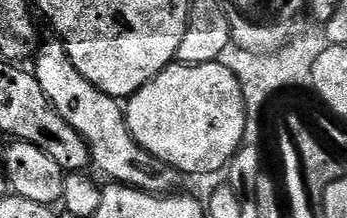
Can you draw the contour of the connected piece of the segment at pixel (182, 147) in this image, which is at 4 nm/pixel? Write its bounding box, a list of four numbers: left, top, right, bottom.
[126,64,247,176]

